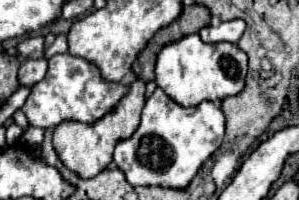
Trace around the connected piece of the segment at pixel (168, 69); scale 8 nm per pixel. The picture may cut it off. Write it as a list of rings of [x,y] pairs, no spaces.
[[[188,35],[172,45],[166,45],[158,53],[158,61],[156,61],[156,85],[162,87],[164,93],[182,107],[192,107],[202,101],[222,101],[224,97],[242,93],[244,83],[246,83],[246,73],[248,73],[248,57],[238,45],[234,43],[210,45],[210,43],[204,43],[200,35]]]

